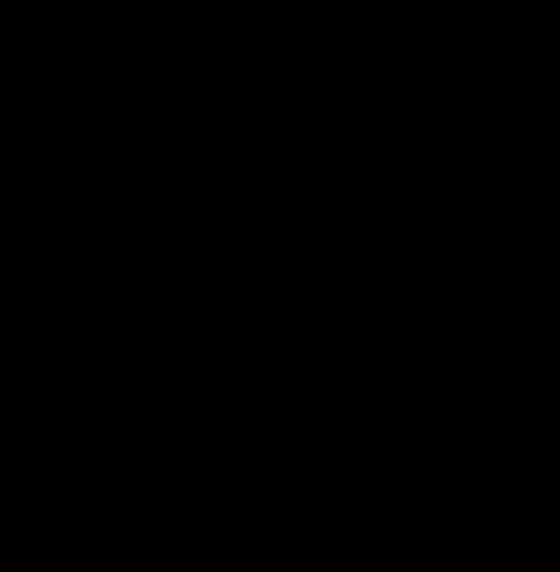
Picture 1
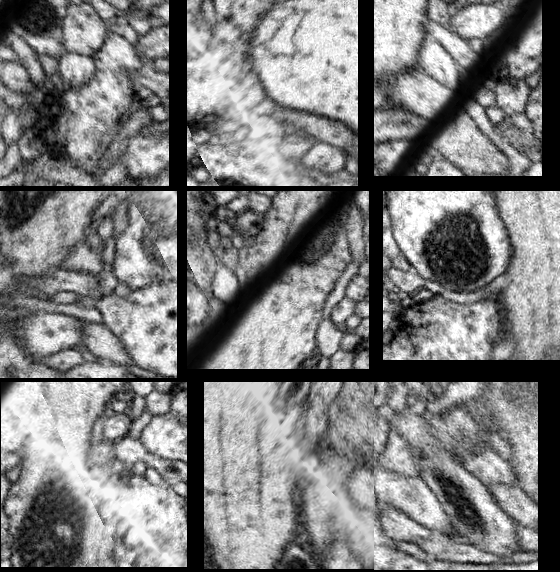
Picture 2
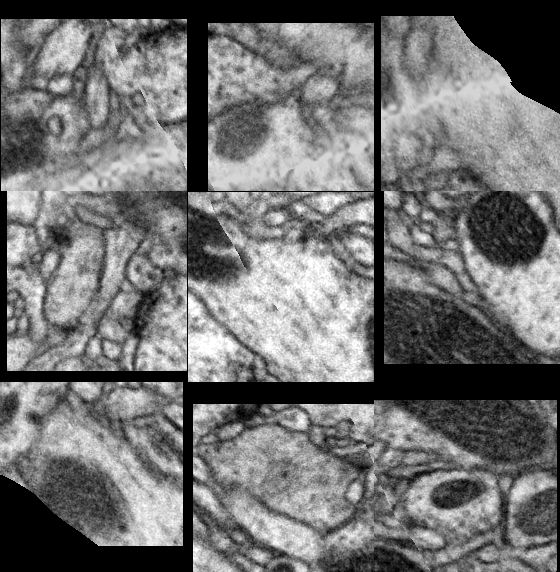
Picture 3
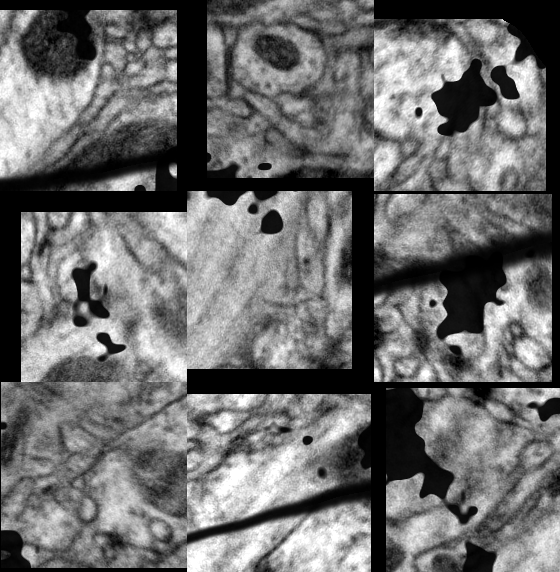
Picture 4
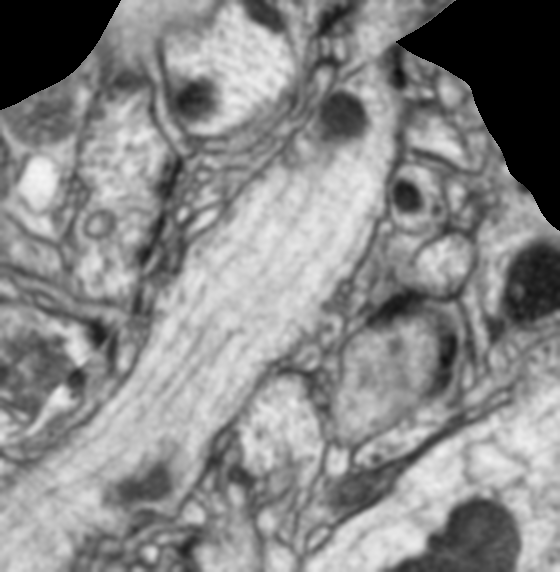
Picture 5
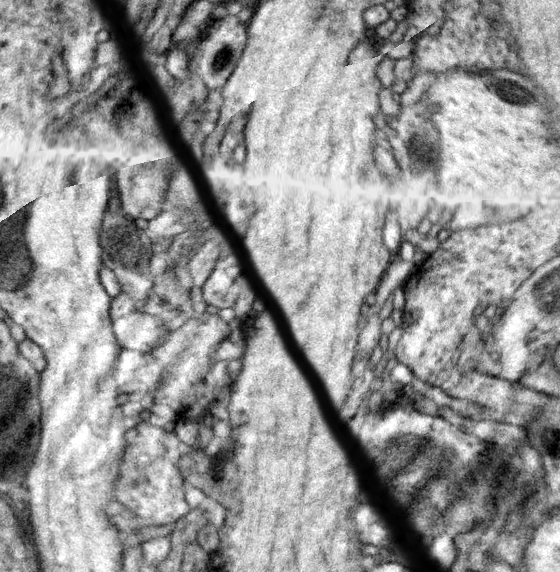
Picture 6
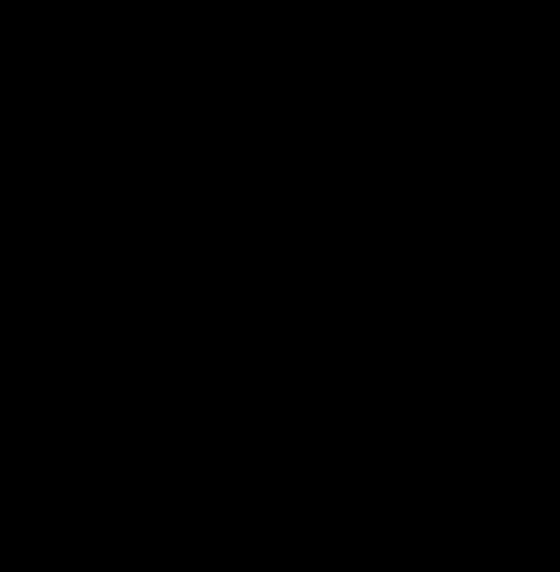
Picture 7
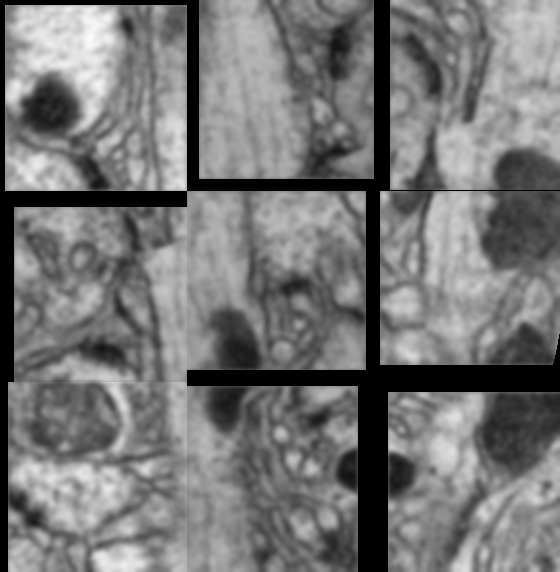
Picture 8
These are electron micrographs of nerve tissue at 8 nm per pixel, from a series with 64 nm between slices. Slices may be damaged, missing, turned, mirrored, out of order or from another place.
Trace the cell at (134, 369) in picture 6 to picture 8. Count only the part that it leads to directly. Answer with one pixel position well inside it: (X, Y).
(411, 349)

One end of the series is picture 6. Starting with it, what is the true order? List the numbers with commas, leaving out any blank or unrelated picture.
6, 5, 8, 2, 4, 3

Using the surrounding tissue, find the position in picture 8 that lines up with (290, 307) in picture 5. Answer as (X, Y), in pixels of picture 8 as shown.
(277, 123)

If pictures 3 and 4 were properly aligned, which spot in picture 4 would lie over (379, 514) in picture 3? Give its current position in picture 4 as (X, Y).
(327, 125)

